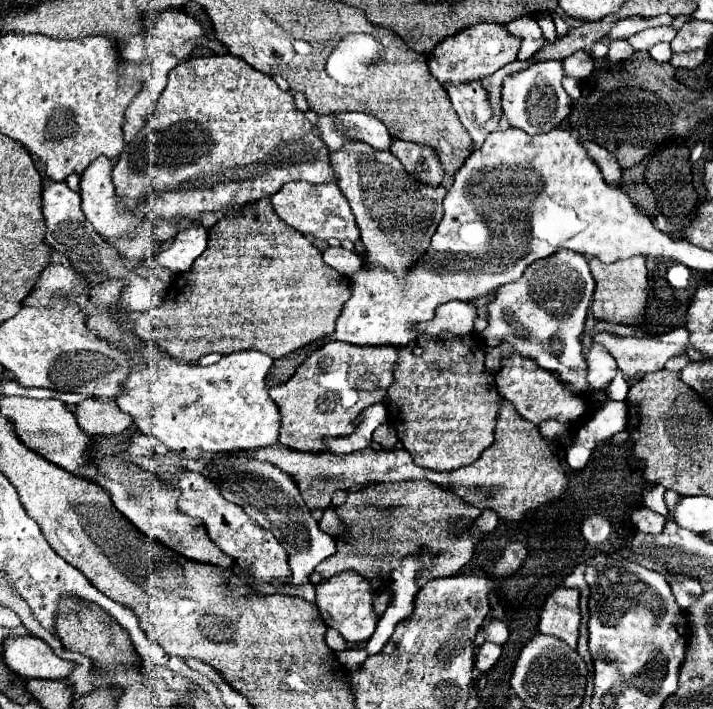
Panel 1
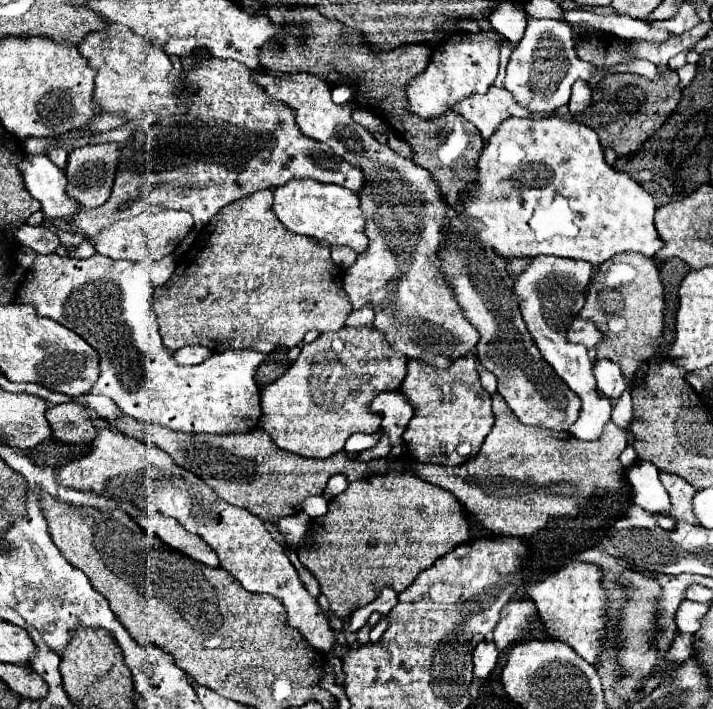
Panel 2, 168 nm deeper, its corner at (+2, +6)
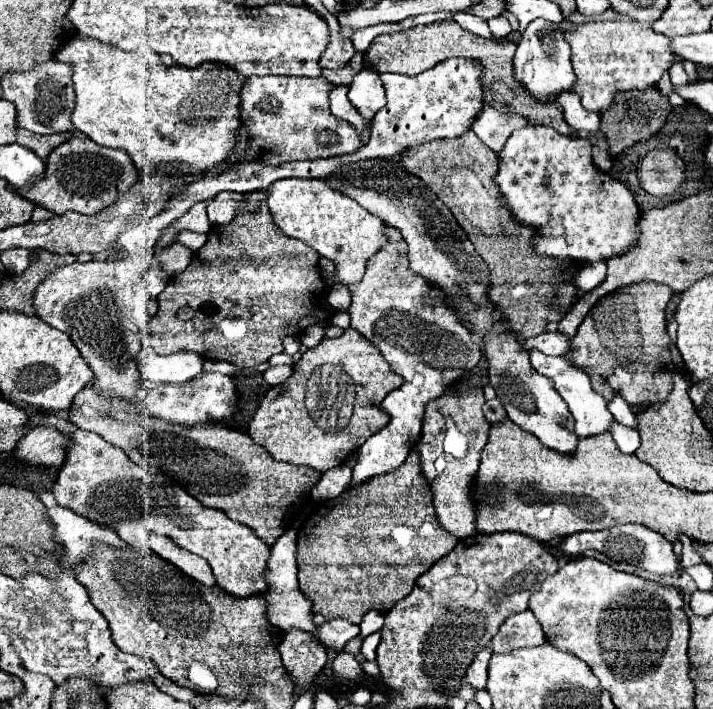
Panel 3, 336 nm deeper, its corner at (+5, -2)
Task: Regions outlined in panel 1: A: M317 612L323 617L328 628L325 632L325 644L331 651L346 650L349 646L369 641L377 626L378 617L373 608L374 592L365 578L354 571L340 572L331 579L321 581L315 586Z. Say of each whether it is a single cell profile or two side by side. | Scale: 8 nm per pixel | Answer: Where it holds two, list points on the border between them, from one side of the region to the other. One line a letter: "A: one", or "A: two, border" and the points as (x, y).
A: two, border (328, 627), (336, 629), (349, 645)

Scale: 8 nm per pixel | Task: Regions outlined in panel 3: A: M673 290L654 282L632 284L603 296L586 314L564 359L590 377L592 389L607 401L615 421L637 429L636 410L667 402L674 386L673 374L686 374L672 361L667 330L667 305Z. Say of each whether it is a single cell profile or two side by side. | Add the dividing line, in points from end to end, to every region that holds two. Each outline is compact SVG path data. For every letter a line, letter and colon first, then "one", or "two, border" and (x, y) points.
A: two, border (607, 403), (618, 394), (636, 409)

